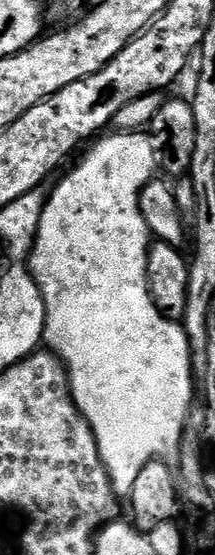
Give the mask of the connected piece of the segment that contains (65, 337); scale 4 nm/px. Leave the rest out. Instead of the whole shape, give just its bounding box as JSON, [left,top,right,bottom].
[28,131,196,497]

